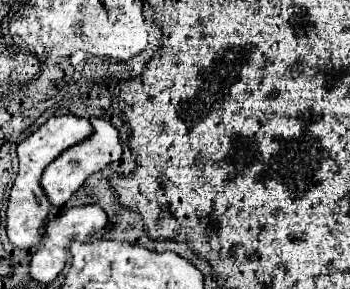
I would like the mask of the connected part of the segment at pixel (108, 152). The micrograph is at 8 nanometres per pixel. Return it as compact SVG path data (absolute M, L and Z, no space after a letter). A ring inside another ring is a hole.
M89 119L93 125L93 133L91 137L87 137L87 141L83 141L83 145L73 145L71 149L65 149L55 161L51 161L51 165L43 171L41 177L41 185L43 191L47 195L47 199L51 199L51 205L65 205L67 199L83 185L83 181L91 175L101 171L105 165L119 161L121 159L121 141L119 141L119 133L117 129L105 121L105 119Z

